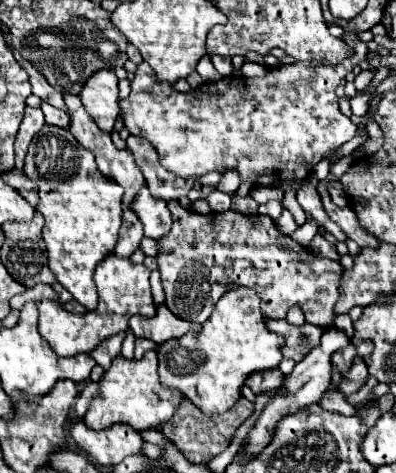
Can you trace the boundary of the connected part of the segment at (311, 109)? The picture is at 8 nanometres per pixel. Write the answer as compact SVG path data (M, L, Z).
M345 31L341 38L354 48L354 56L346 58L338 66L314 68L302 62L282 64L268 70L262 78L228 76L216 82L216 86L204 84L202 88L194 88L186 94L176 92L166 82L158 82L154 70L142 62L138 64L136 76L132 78L130 96L120 102L120 114L124 118L126 130L134 136L150 140L160 156L160 164L182 178L204 176L214 170L220 174L226 170L238 170L240 182L250 182L252 186L272 186L288 180L304 180L314 172L314 166L320 160L330 156L332 150L340 148L356 134L356 124L340 112L334 90L342 78L352 72L352 68L366 56L366 44L356 38L355 31Z

